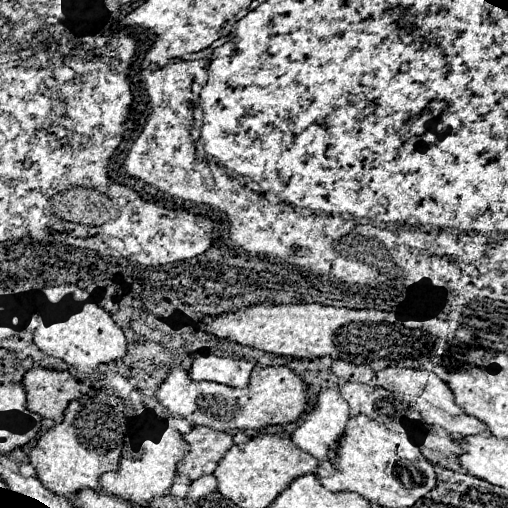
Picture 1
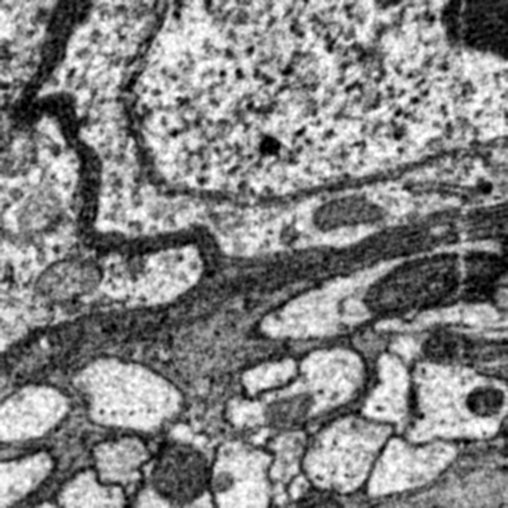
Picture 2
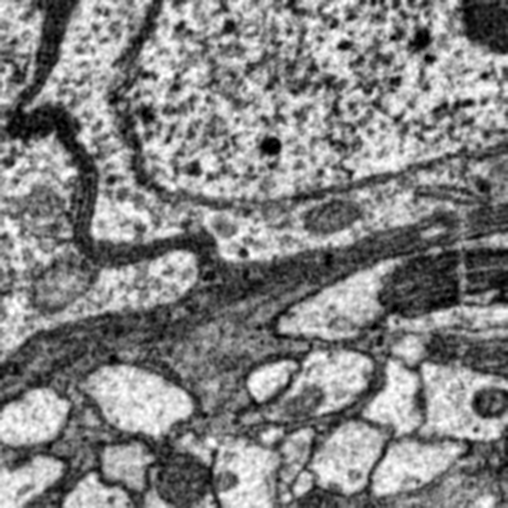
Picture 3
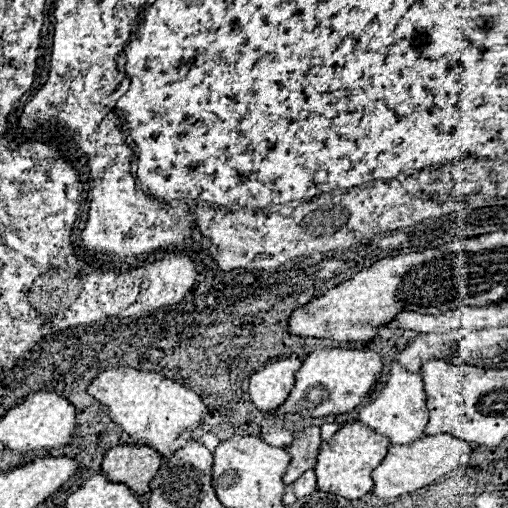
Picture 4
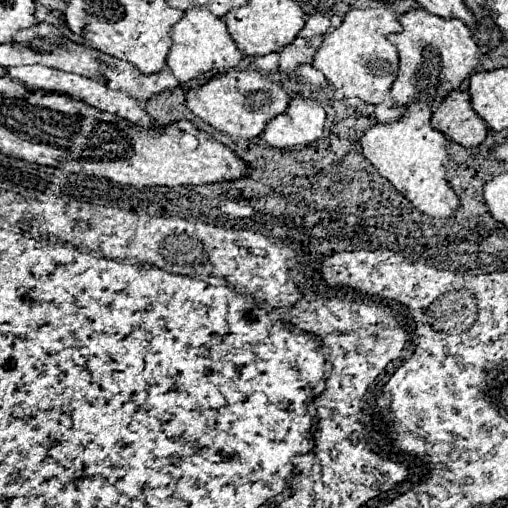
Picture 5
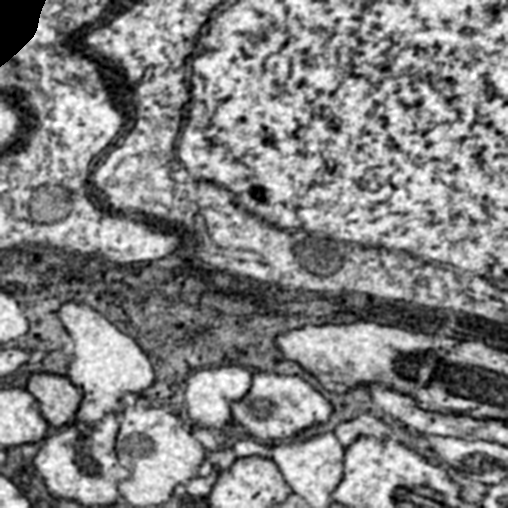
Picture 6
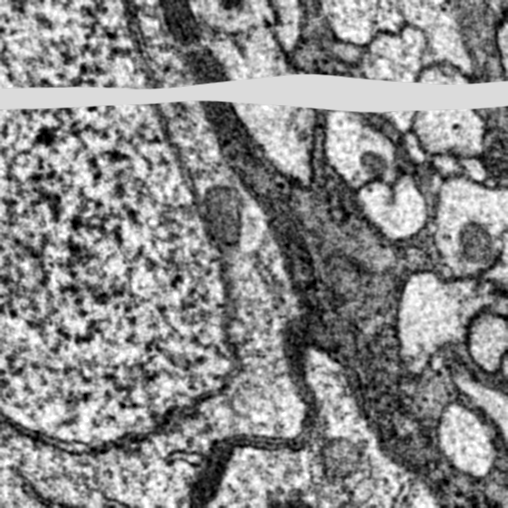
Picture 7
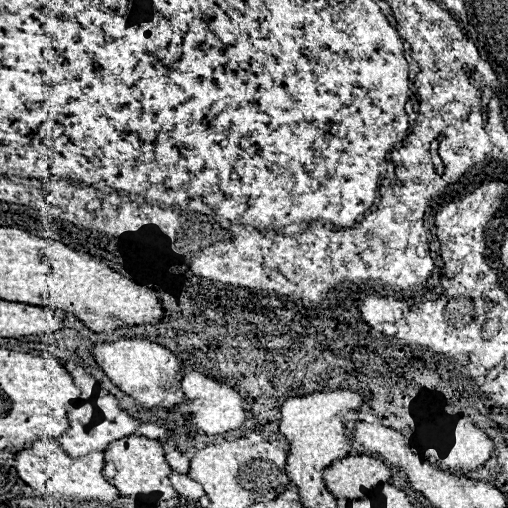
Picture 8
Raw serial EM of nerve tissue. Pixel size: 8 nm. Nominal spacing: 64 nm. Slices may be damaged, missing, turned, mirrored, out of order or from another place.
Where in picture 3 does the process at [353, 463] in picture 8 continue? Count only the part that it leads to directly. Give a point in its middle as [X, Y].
[123, 463]

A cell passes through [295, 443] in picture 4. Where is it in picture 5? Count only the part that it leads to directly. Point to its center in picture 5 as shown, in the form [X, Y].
[302, 50]

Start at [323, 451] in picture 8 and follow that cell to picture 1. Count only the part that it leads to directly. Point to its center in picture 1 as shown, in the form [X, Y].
[73, 329]

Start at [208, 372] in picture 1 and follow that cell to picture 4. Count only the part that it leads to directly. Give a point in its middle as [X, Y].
[269, 387]

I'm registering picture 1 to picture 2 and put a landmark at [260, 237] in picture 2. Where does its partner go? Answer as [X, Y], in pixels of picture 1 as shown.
[266, 241]

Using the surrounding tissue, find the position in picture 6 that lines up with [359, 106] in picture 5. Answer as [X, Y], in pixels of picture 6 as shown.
[151, 403]

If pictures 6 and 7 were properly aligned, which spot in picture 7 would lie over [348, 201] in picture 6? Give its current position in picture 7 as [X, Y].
[156, 218]

